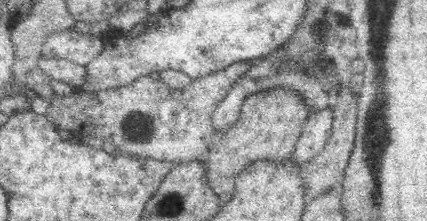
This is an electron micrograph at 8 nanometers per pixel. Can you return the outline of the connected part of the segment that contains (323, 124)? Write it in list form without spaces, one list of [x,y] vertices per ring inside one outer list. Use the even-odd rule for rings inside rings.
[[[332,107],[324,110],[313,111],[307,118],[306,128],[296,144],[296,150],[292,152],[292,162],[302,164],[312,160],[324,151],[324,144],[330,139],[333,126],[333,109]]]

